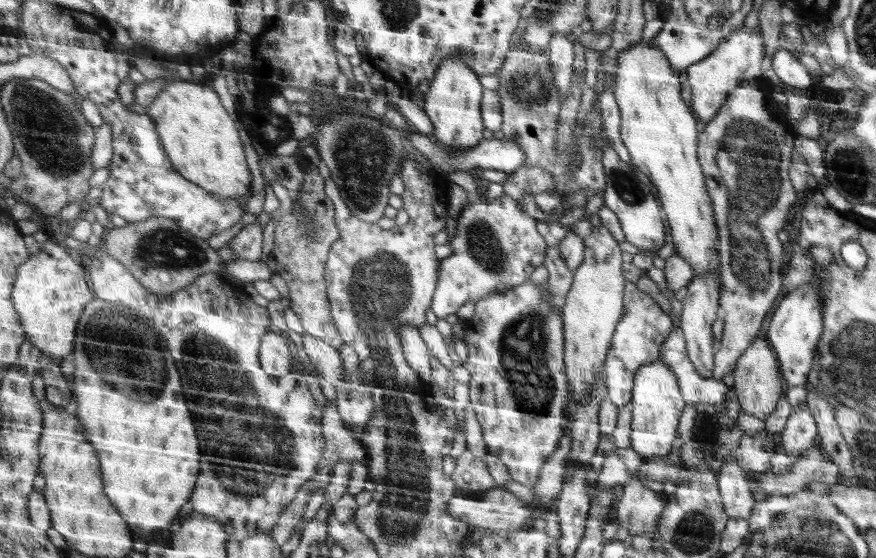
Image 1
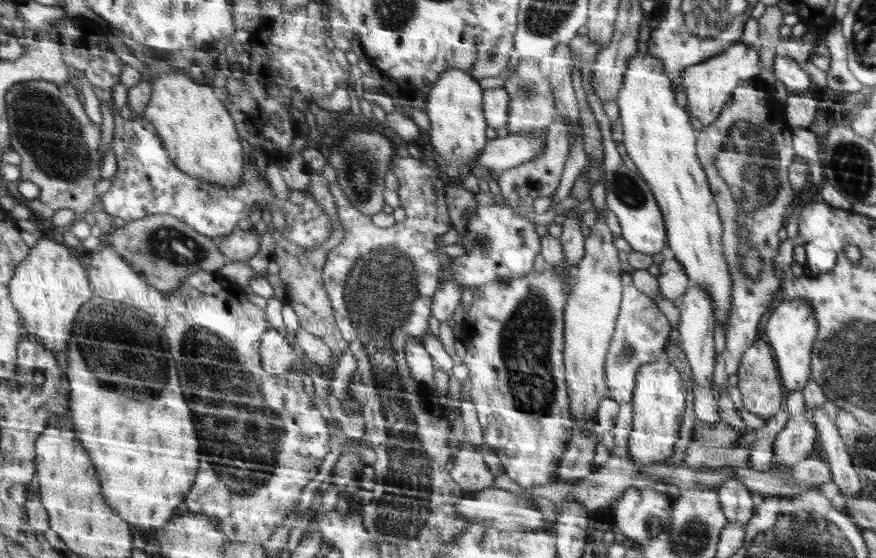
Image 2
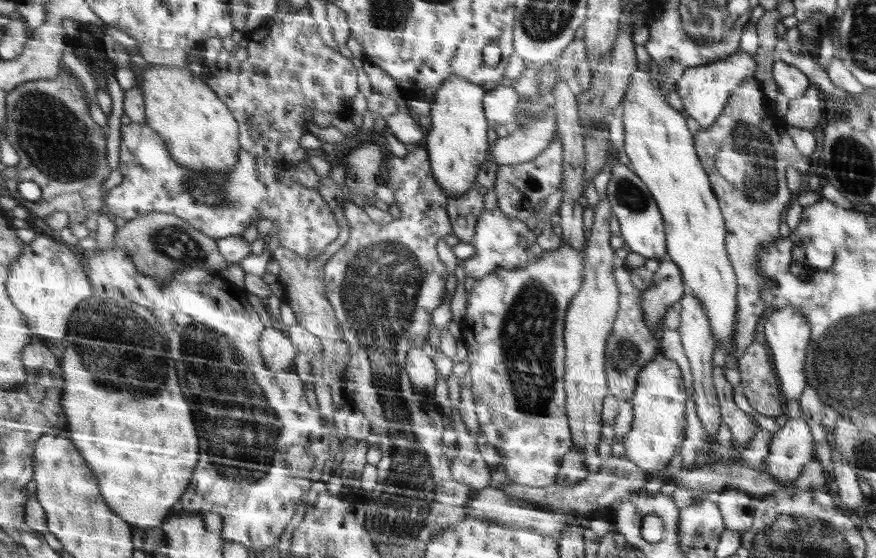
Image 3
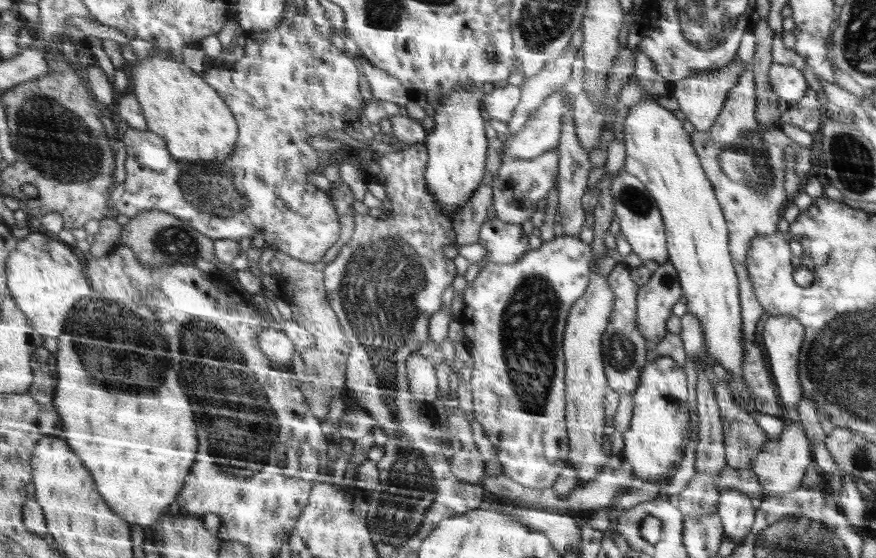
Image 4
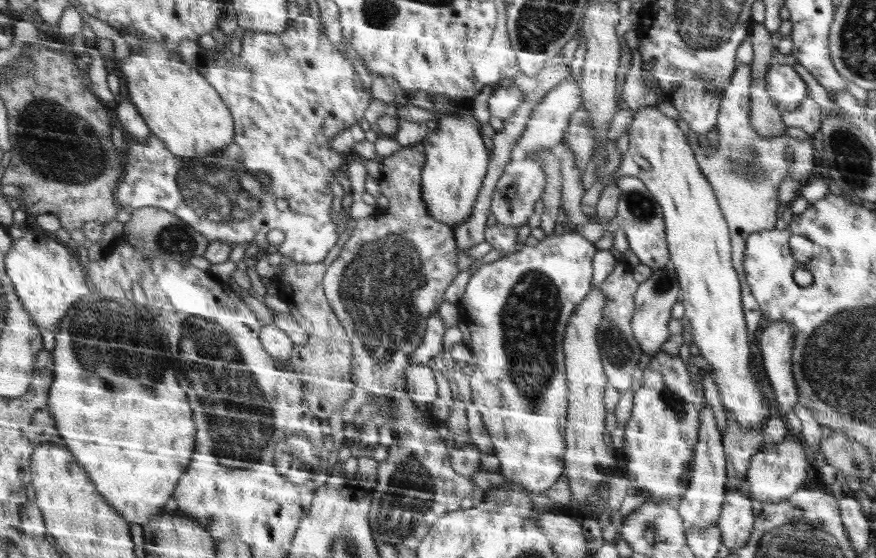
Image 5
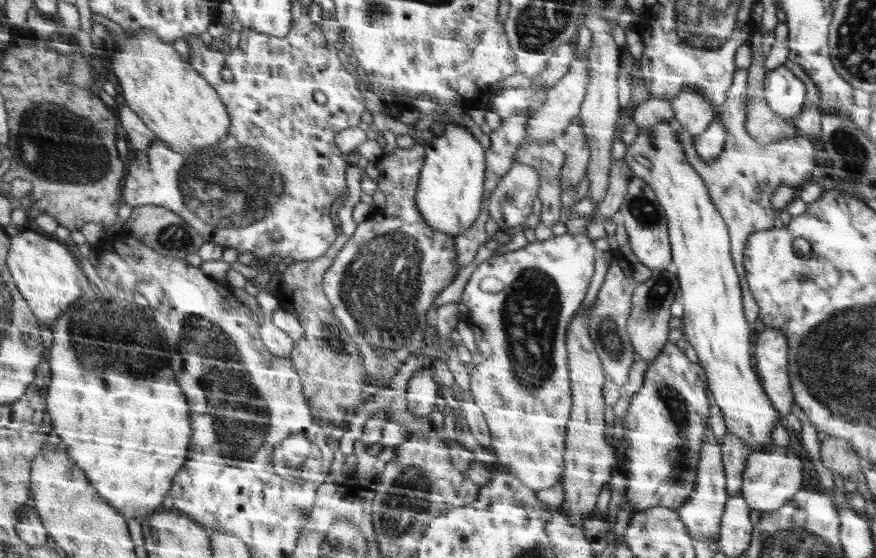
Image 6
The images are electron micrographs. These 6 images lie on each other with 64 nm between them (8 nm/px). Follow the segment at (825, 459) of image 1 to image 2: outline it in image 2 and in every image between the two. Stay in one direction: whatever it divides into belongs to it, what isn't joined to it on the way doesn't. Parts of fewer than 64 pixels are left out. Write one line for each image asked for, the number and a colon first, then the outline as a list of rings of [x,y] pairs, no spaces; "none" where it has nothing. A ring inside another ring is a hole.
2: [[[813,450],[805,460],[801,462],[795,462],[789,470],[769,470],[769,472],[755,472],[755,470],[749,470],[749,468],[719,468],[719,470],[709,470],[709,468],[699,468],[699,470],[693,470],[689,466],[685,466],[683,462],[679,466],[675,464],[629,464],[627,460],[619,458],[619,456],[613,456],[609,454],[607,462],[601,464],[599,468],[595,468],[591,474],[587,474],[585,478],[579,478],[577,484],[571,484],[571,482],[559,482],[559,486],[539,486],[539,488],[529,488],[527,490],[527,496],[531,498],[547,498],[547,500],[553,500],[559,510],[561,510],[561,504],[563,500],[573,494],[579,498],[579,502],[589,510],[589,512],[595,512],[597,508],[603,508],[603,506],[613,506],[621,496],[623,492],[629,488],[629,486],[641,486],[641,488],[653,488],[657,482],[663,482],[665,486],[667,484],[673,484],[677,490],[679,488],[719,488],[721,482],[727,478],[727,476],[737,476],[751,492],[759,492],[761,496],[795,496],[795,494],[803,494],[807,490],[815,490],[819,484],[825,484],[825,482],[833,482],[833,476],[831,476],[831,468],[829,464],[825,462],[823,454],[819,450]]]

